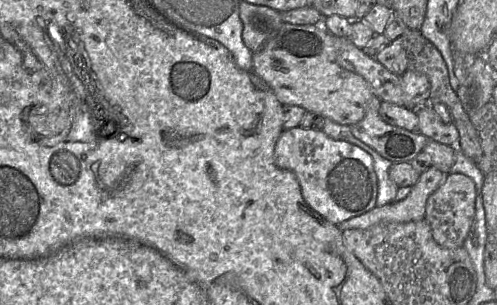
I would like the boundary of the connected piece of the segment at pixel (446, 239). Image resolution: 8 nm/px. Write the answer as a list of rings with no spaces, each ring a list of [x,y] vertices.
[[[459,173],[446,174],[438,188],[429,196],[425,220],[431,228],[434,240],[440,246],[449,249],[464,246],[474,222],[476,196],[473,180]]]

